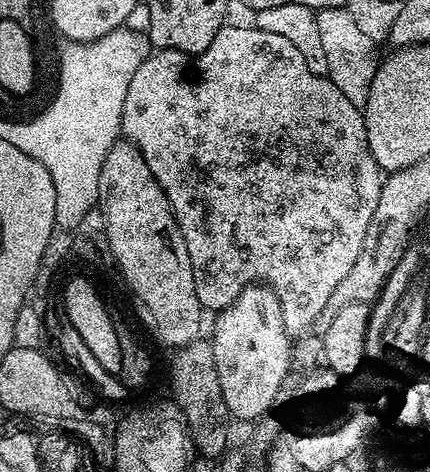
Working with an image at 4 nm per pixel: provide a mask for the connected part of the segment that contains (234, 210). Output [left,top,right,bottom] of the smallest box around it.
[120,24,382,340]

